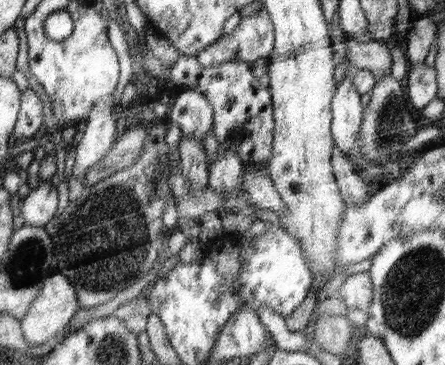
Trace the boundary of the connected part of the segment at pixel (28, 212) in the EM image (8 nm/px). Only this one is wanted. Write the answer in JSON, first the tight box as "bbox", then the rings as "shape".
{"bbox":[19,180,57,227],"shape":[[[51,180],[32,182],[31,190],[23,199],[23,206],[19,213],[25,220],[26,226],[45,227],[47,222],[57,212],[57,190],[53,188]]]}

